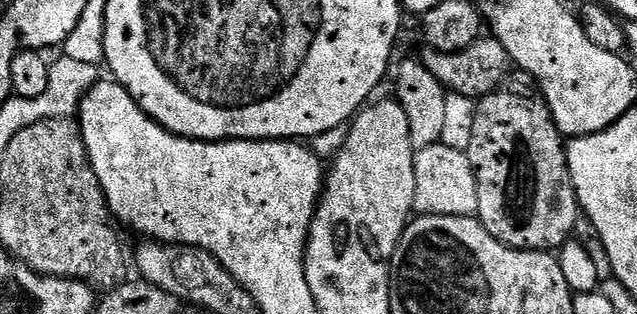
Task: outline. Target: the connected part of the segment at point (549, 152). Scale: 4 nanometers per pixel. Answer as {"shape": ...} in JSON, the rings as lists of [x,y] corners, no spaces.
{"shape":[[[506,79],[500,88],[496,88],[491,94],[482,96],[480,100],[476,101],[475,124],[471,126],[471,146],[467,153],[475,174],[475,182],[477,183],[477,211],[475,216],[497,241],[501,244],[506,244],[509,248],[524,248],[527,252],[560,250],[564,244],[570,243],[572,236],[569,235],[572,234],[573,227],[577,224],[577,216],[579,217],[577,191],[569,173],[569,163],[565,153],[567,144],[560,130],[557,129],[557,123],[549,112],[549,104],[546,102],[545,97],[541,95],[540,91],[532,83],[529,83],[530,85],[520,84],[519,81],[513,79]]]}

